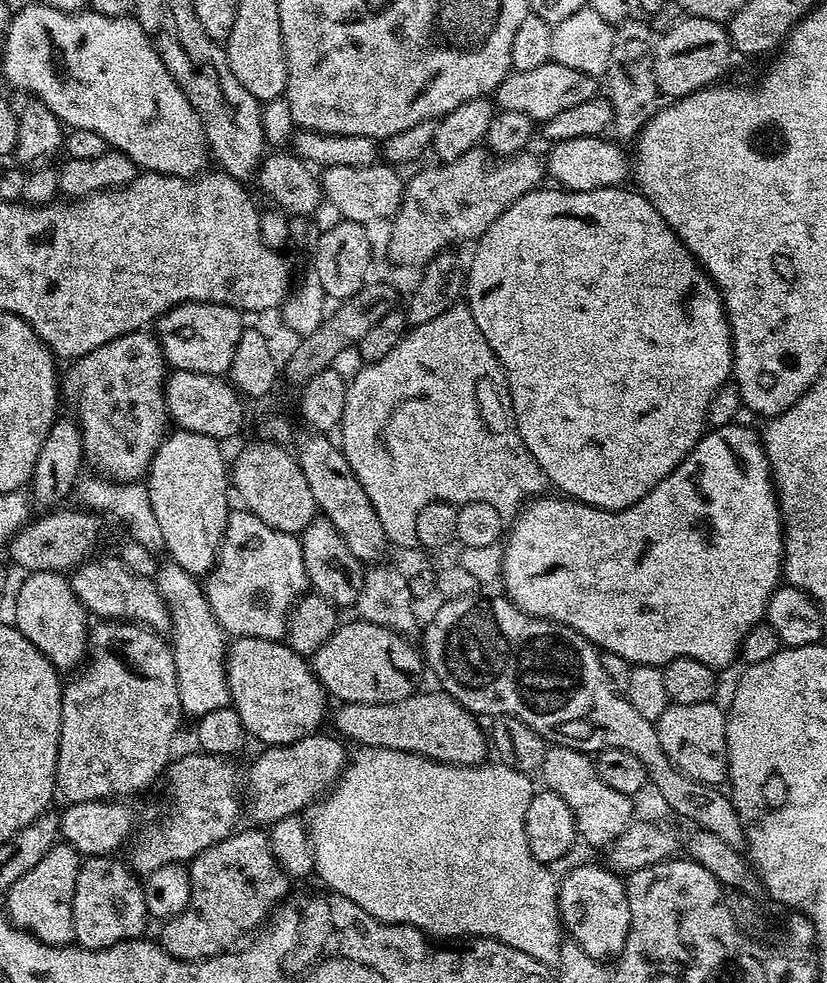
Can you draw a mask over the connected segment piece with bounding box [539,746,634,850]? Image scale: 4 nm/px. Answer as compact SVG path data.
M552 746L544 753L544 761L539 770L539 775L544 776L543 787L547 791L558 794L576 819L576 835L581 841L585 840L592 848L607 849L608 845L627 830L633 823L632 816L633 797L618 794L618 790L606 786L602 778L598 778L596 761L589 753L579 752L577 748Z

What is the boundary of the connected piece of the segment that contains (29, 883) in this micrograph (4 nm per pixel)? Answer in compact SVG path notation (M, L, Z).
M57 842L49 852L34 866L34 870L26 870L14 886L6 893L6 911L8 919L23 932L38 938L43 944L68 946L76 939L74 934L74 914L72 899L78 882L78 874L82 857L69 844Z

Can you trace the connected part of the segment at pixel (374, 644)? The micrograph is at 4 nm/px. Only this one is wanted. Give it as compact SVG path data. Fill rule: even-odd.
M359 618L341 623L336 633L317 650L310 663L329 697L345 704L389 704L417 691L420 671L426 664L411 639Z

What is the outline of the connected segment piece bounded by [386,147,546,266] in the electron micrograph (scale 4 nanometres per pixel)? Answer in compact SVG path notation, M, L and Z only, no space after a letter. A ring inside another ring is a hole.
M483 147L472 148L462 158L449 164L440 162L430 168L424 166L414 178L403 185L403 196L400 208L390 220L390 244L387 259L396 264L429 264L439 252L451 249L452 244L460 244L463 240L475 242L480 235L500 217L518 198L534 188L541 187L546 176L546 164L543 159L531 156L531 151L525 150L517 156L510 156L497 162Z

